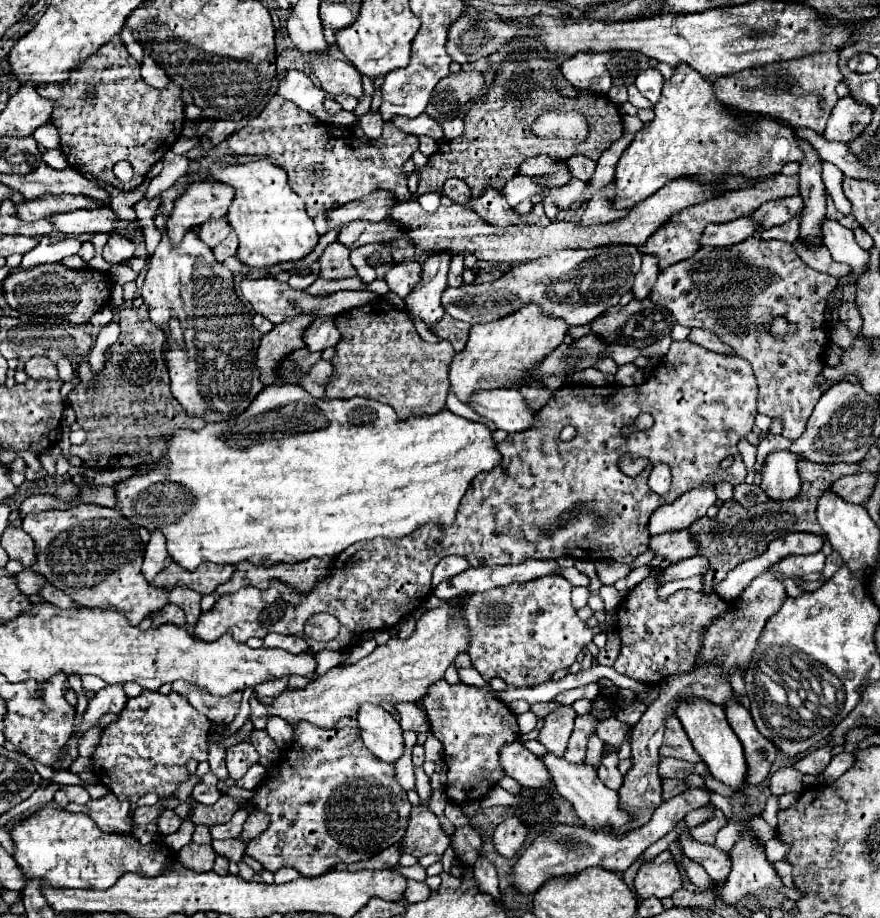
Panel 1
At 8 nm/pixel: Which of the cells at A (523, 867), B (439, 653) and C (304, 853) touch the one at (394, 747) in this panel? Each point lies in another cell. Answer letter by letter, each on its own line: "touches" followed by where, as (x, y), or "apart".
A: apart
B: touches (365, 703)
C: touches (366, 746)

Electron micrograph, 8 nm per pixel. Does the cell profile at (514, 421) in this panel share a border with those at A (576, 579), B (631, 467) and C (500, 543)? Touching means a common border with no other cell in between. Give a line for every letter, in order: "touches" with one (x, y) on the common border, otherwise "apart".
A: apart
B: apart
C: touches (527, 427)

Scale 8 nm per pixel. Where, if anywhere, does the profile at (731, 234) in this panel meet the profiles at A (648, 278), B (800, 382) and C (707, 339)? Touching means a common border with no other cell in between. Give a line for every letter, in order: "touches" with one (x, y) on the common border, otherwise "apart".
A: apart
B: touches (727, 246)
C: apart

